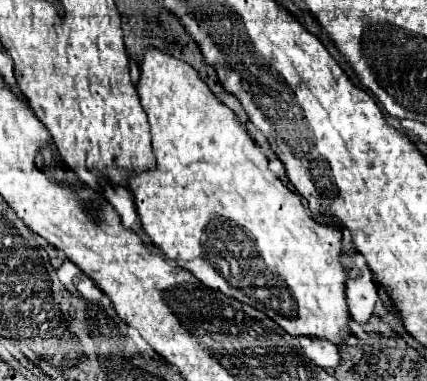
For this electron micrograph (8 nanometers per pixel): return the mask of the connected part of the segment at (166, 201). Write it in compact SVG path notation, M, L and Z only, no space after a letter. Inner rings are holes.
M147 46L143 52L141 72L137 80L137 94L151 122L151 138L157 168L131 174L127 186L135 200L141 226L149 234L153 244L166 258L187 268L189 260L203 254L205 230L209 226L215 226L225 220L243 226L245 234L253 238L255 250L259 250L259 258L265 262L267 268L271 268L277 276L283 278L293 298L293 302L271 302L251 306L271 316L289 334L315 334L331 340L333 344L339 344L339 330L349 328L349 310L343 296L347 272L339 262L339 226L315 222L315 218L307 214L301 198L295 192L291 192L269 170L267 156L251 140L251 136L247 134L239 118L233 114L233 110L211 92L211 88L201 80L197 70L191 68L187 62L173 58L161 48Z

